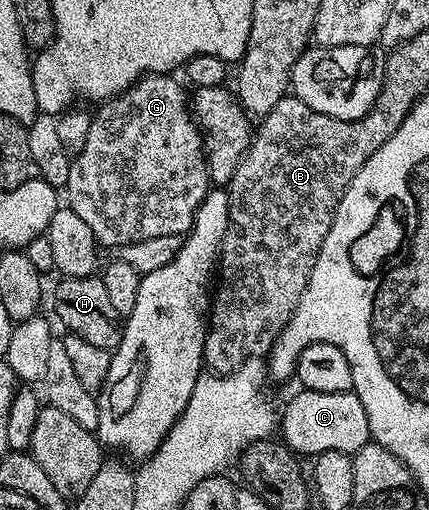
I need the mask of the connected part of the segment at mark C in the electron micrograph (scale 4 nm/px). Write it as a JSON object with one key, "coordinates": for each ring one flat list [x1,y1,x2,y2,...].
{"coordinates":[[301,389,289,401,285,413,279,417,279,433,284,444,298,455,316,455,327,451,358,453,364,445,370,444,367,411,359,403,356,393,328,393]]}

